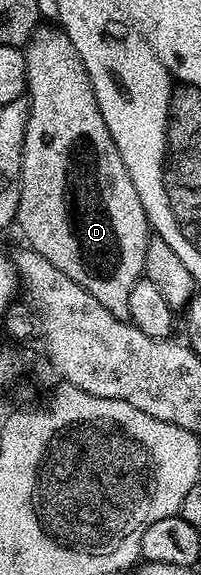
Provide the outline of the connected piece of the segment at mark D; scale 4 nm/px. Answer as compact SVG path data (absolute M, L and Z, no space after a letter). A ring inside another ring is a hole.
M40 24L27 41L25 47L27 56L27 93L31 107L29 108L29 124L25 128L23 141L23 179L21 180L21 204L17 208L17 230L23 233L23 238L30 249L35 250L53 268L61 268L74 282L81 284L85 292L89 292L113 316L120 320L129 319L129 292L133 292L133 284L138 278L144 277L143 265L145 252L149 241L149 223L145 216L145 208L141 204L141 196L137 196L137 188L133 188L133 180L129 180L129 172L117 152L117 144L113 144L113 136L109 136L109 128L105 128L105 120L101 116L101 108L97 104L97 96L93 92L93 84L89 72L85 68L85 60L81 60L77 48L73 48L73 40L58 25Z

